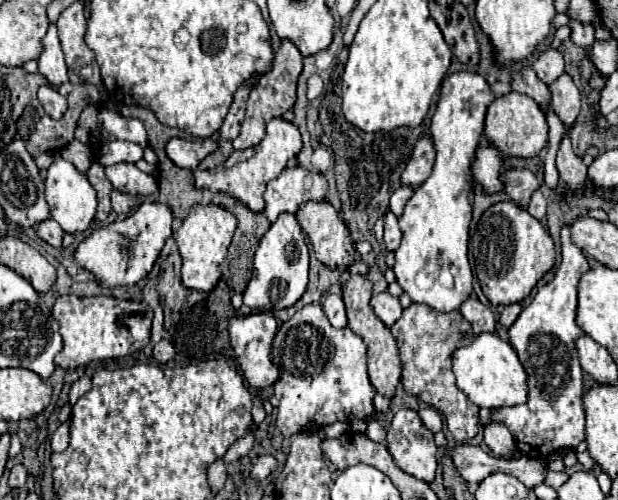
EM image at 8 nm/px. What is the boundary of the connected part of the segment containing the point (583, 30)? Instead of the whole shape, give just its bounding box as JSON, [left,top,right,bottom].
[568,18,594,50]

